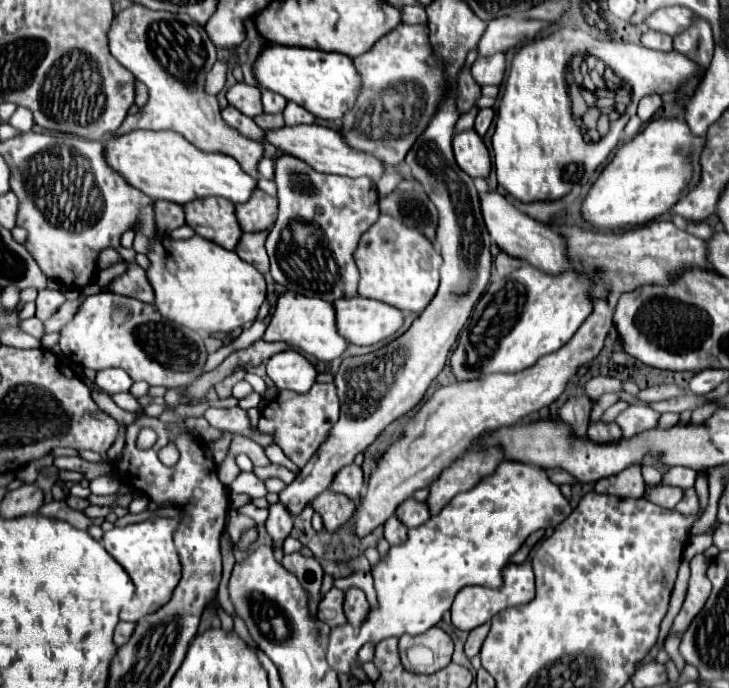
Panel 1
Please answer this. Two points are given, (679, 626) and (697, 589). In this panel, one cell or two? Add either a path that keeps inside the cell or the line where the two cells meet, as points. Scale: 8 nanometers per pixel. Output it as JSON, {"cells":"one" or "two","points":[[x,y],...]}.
{"cells":"one","points":[[695,608]]}

